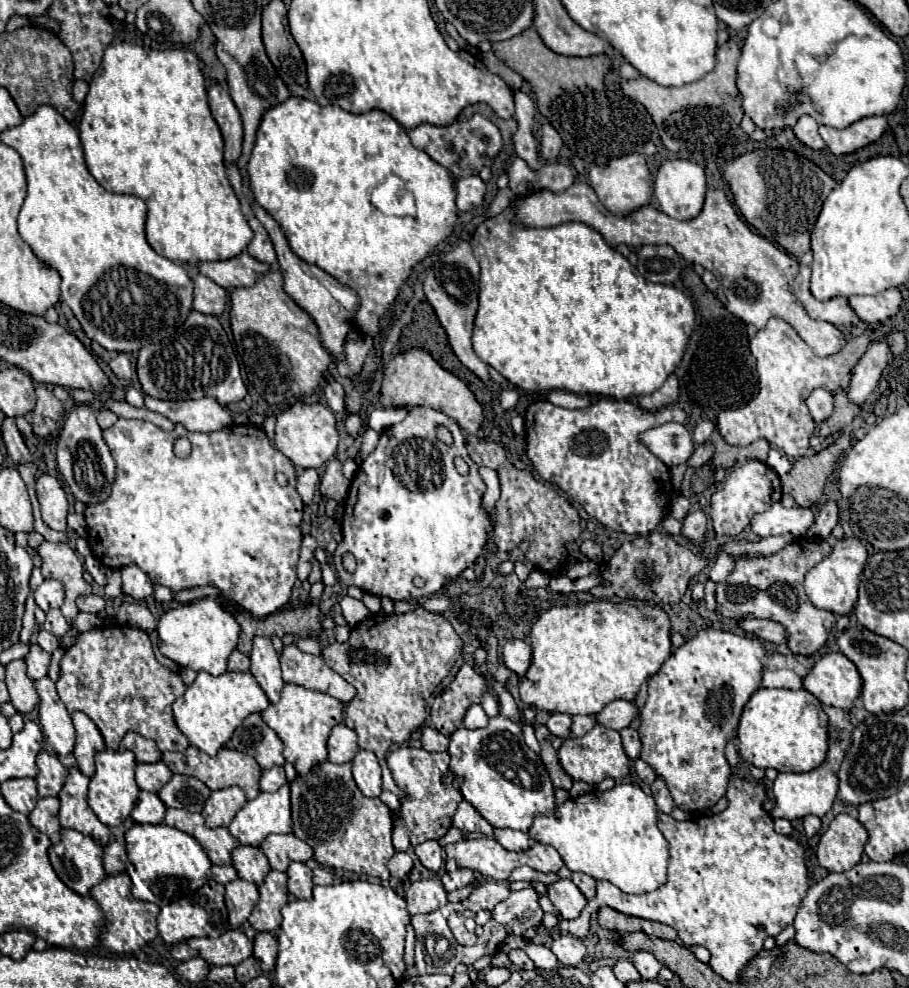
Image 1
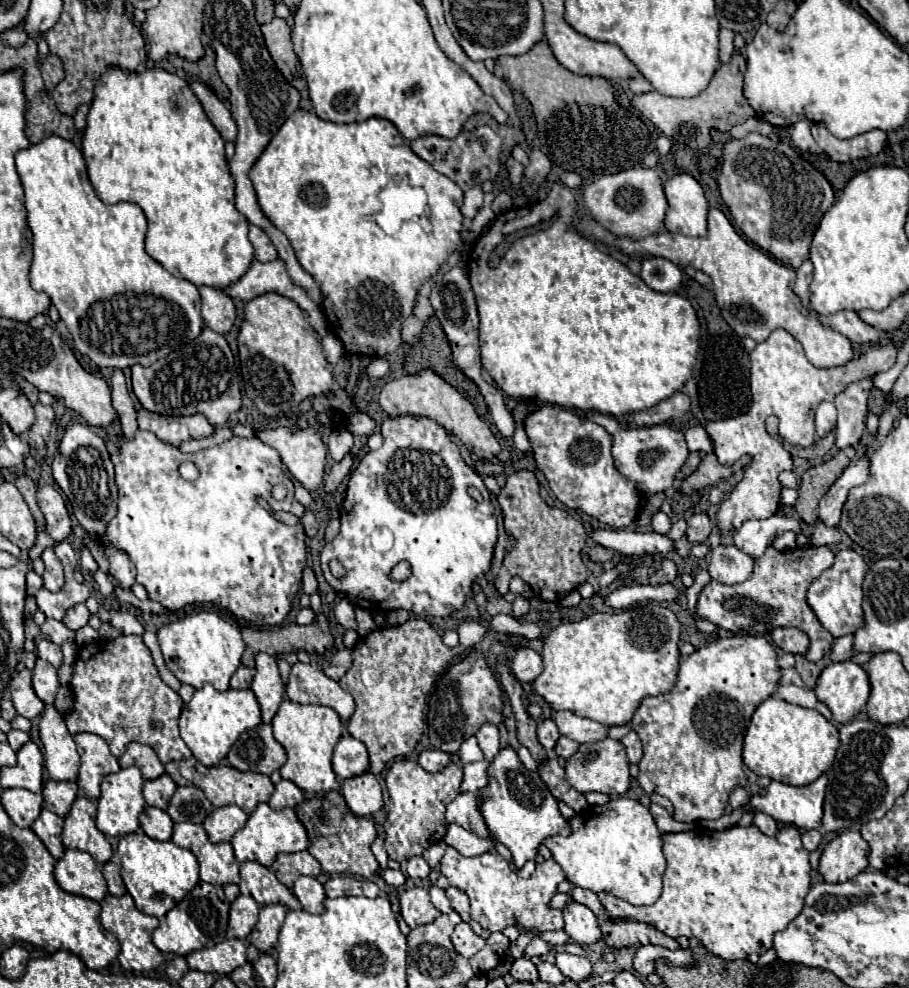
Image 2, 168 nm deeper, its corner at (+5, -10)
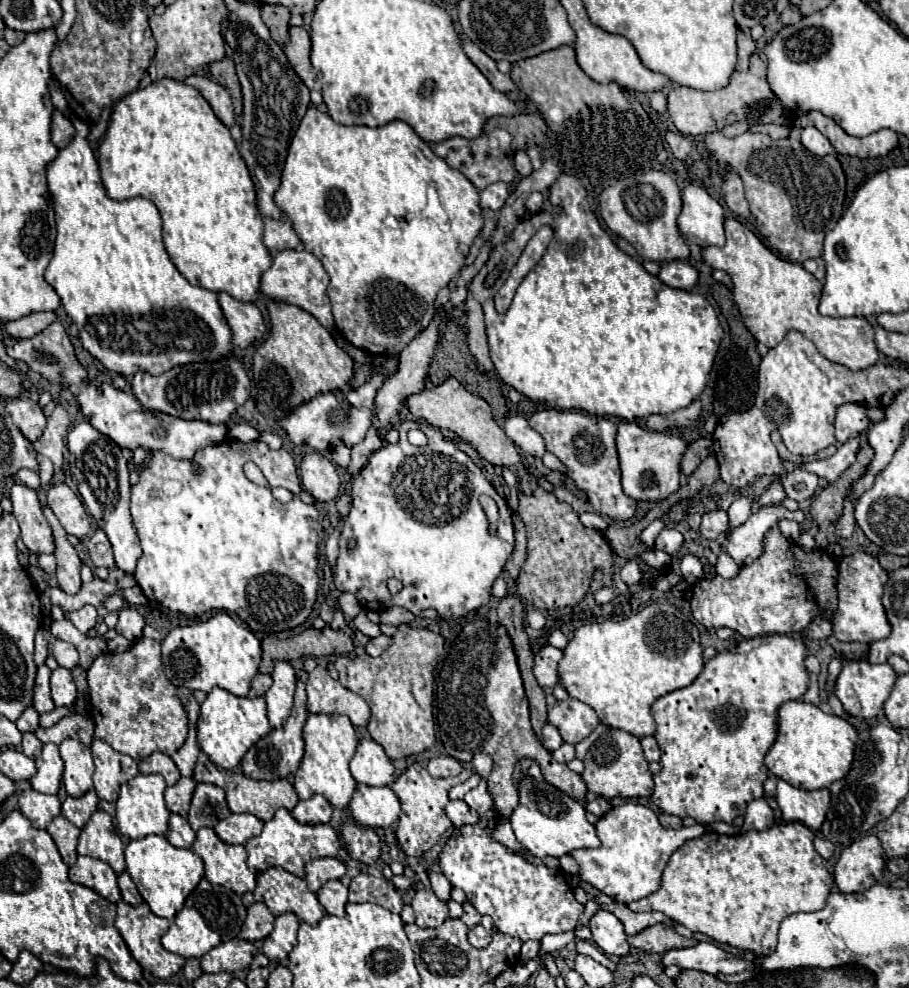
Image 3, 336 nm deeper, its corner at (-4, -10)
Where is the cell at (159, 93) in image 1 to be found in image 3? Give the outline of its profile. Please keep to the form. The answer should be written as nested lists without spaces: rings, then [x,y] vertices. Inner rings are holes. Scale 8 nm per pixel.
[[[161,78],[123,96],[113,106],[105,138],[99,146],[99,170],[111,200],[141,196],[157,206],[163,218],[165,250],[191,284],[211,292],[227,292],[241,302],[255,300],[259,278],[271,266],[271,254],[261,240],[263,218],[257,212],[255,188],[229,130],[195,88],[173,78]]]

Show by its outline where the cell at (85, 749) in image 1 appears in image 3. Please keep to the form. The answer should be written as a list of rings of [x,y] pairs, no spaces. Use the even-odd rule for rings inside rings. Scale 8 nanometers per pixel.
[[[97,738],[91,744],[91,752],[95,762],[95,774],[93,774],[95,792],[101,800],[115,802],[119,796],[119,786],[139,774],[137,762],[127,754],[115,752],[105,740]]]

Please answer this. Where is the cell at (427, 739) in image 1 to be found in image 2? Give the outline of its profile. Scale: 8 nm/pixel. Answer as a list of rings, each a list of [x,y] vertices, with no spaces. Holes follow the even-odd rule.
[[[424,750],[418,758],[418,764],[426,770],[426,772],[440,772],[450,764],[450,756],[440,752],[440,750]]]

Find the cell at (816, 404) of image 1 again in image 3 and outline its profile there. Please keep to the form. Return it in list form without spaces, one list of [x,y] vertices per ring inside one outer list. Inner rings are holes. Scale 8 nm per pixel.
[[[841,404],[835,414],[835,438],[843,444],[853,434],[863,434],[869,428],[865,408],[859,404]]]

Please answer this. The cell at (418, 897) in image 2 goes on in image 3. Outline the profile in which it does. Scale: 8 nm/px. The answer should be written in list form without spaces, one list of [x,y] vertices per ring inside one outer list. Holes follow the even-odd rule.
[[[419,890],[413,896],[411,906],[413,906],[415,918],[417,918],[415,924],[421,928],[437,928],[449,918],[449,910],[447,910],[445,902],[439,900],[435,896],[435,892],[431,892],[431,890]]]

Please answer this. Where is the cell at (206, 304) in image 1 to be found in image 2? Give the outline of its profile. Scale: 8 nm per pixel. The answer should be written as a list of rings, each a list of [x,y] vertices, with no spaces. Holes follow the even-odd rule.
[[[202,286],[202,318],[208,328],[212,328],[218,334],[226,334],[232,330],[236,322],[236,306],[228,294],[222,290]]]

